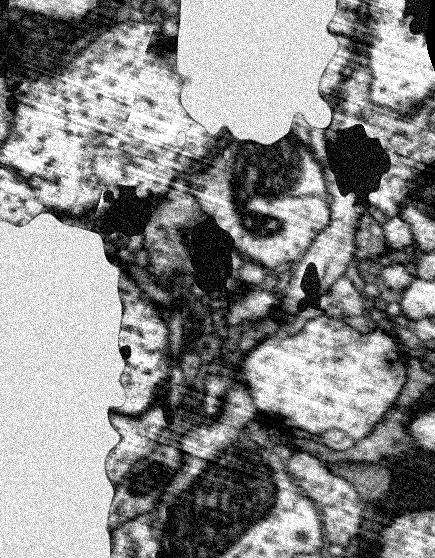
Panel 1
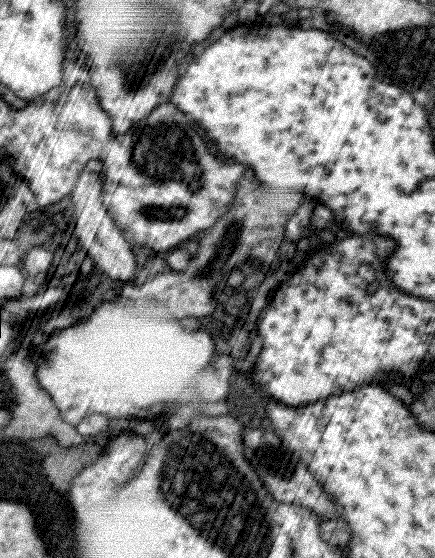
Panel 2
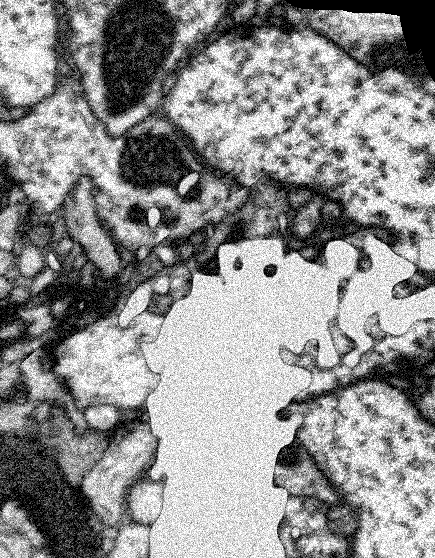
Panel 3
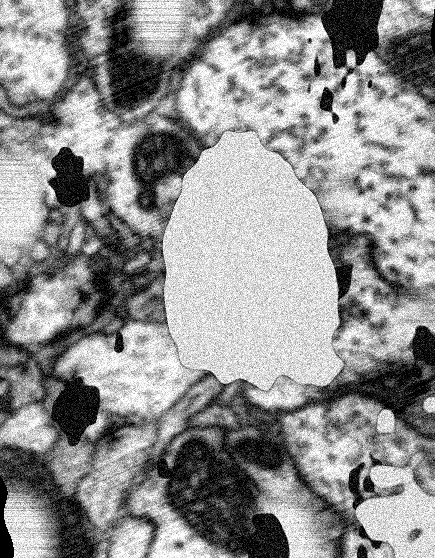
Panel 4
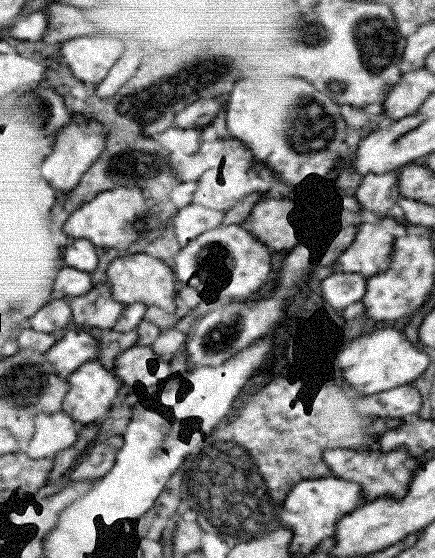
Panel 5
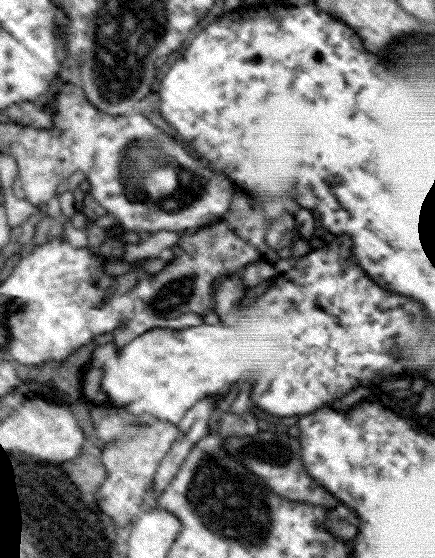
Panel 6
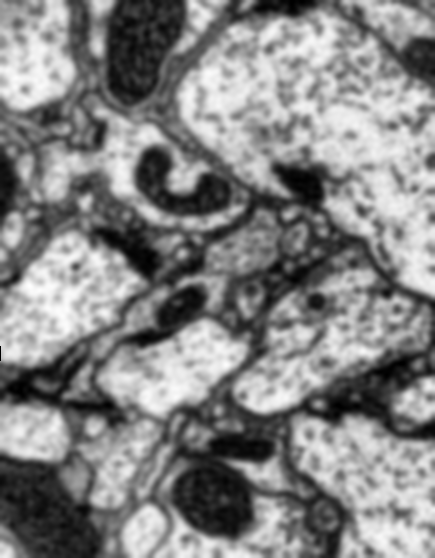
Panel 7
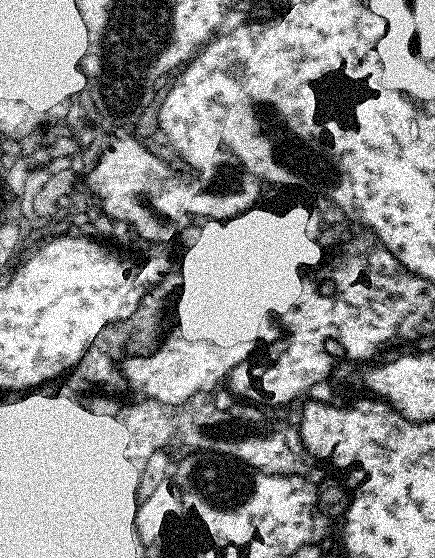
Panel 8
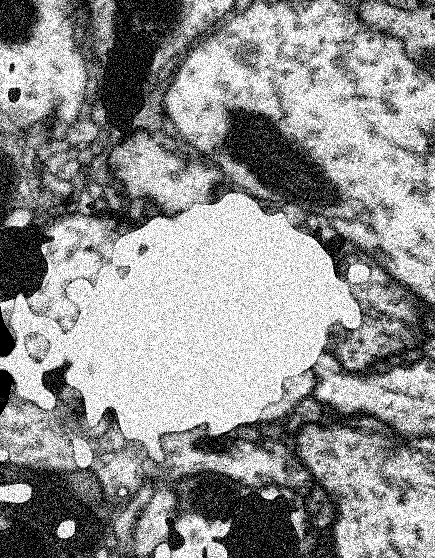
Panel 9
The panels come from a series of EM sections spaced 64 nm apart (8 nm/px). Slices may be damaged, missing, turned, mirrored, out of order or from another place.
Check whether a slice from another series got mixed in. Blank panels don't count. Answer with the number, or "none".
5

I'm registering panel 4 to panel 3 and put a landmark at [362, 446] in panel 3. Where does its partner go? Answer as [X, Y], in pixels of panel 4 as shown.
[353, 454]

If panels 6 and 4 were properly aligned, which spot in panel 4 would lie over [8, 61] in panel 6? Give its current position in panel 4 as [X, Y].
[24, 63]

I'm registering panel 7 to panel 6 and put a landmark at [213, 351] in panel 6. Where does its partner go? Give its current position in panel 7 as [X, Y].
[197, 349]

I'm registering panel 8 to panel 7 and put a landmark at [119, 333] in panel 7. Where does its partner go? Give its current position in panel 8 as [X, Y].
[129, 317]

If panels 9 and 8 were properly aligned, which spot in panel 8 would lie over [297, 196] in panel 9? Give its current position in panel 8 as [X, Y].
[307, 180]

